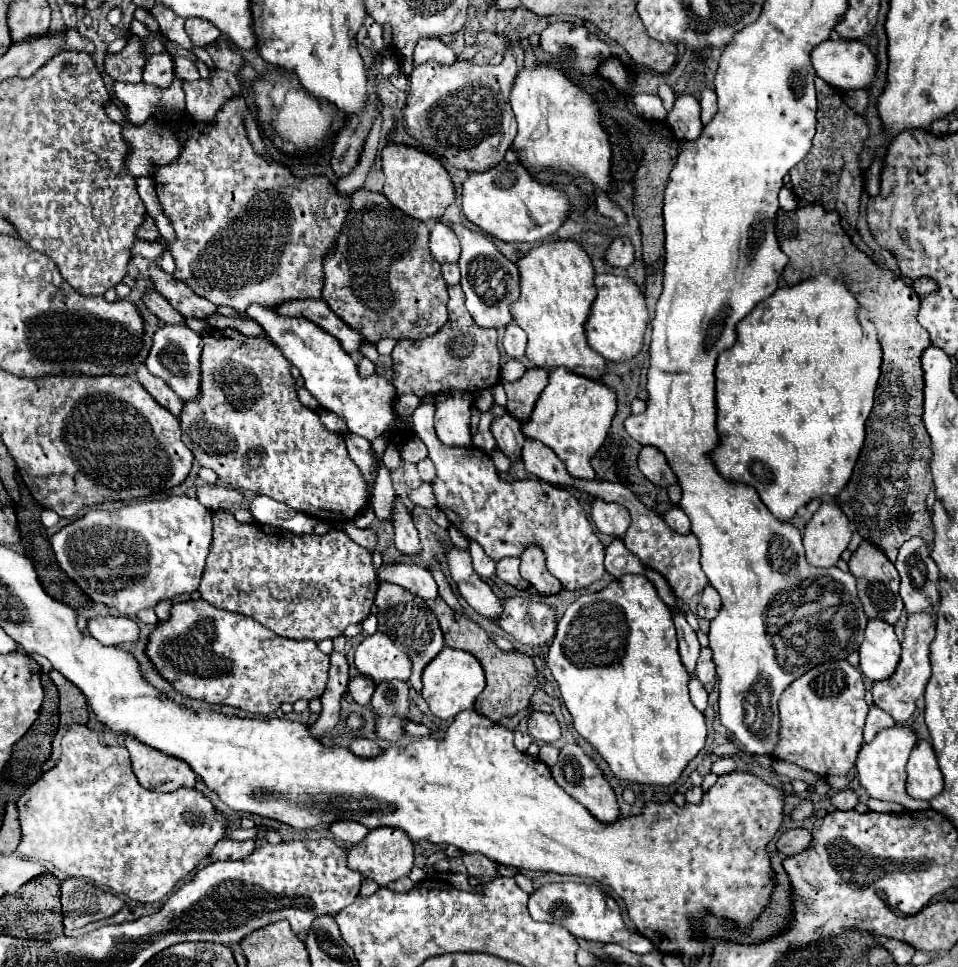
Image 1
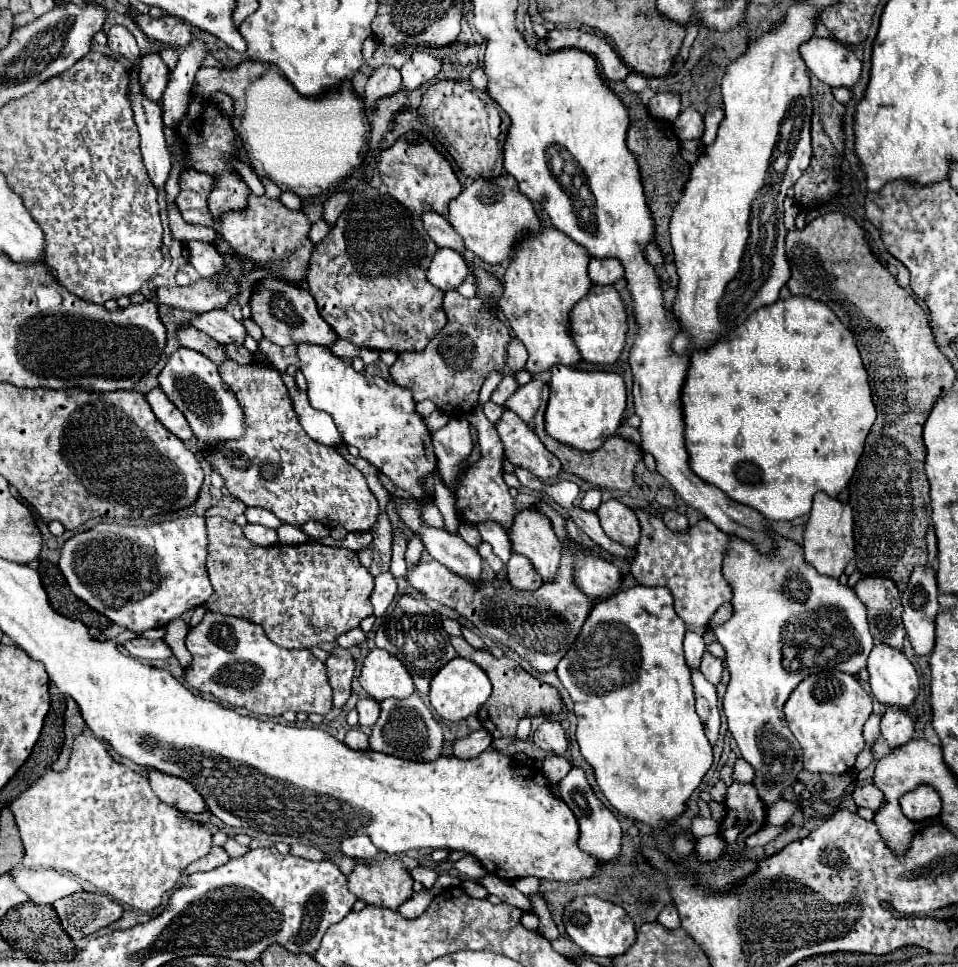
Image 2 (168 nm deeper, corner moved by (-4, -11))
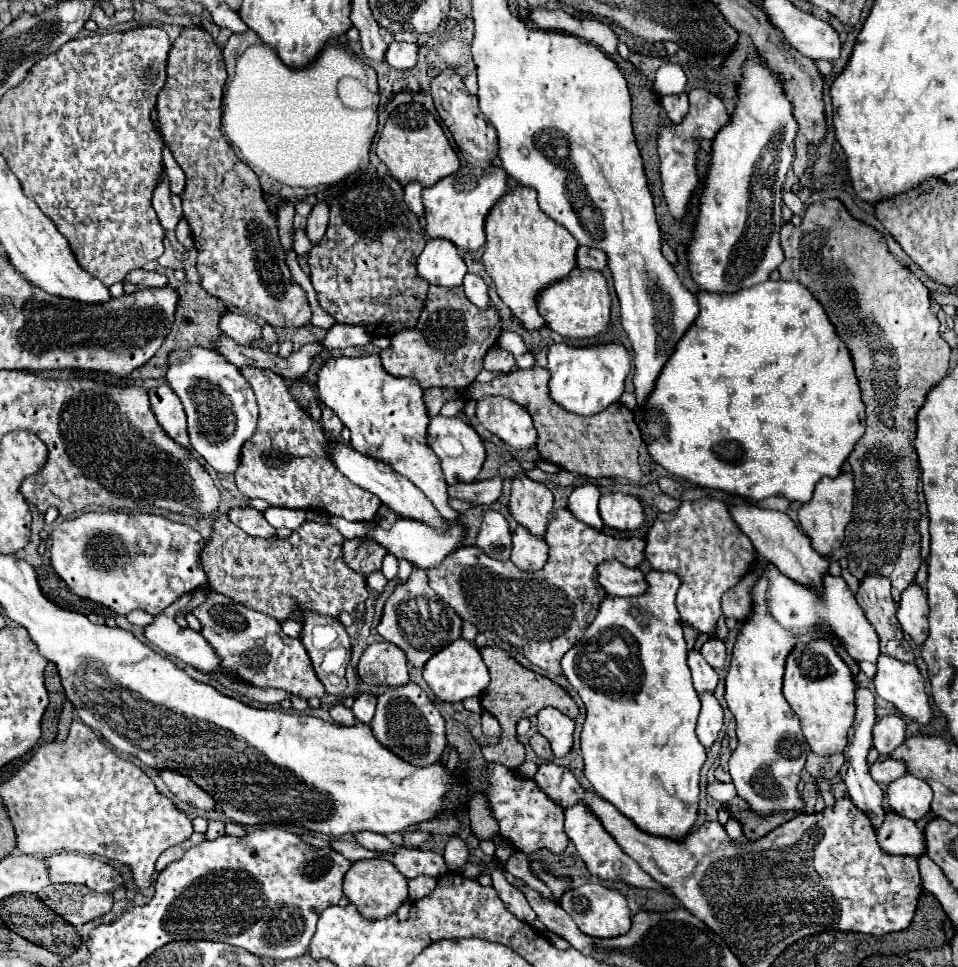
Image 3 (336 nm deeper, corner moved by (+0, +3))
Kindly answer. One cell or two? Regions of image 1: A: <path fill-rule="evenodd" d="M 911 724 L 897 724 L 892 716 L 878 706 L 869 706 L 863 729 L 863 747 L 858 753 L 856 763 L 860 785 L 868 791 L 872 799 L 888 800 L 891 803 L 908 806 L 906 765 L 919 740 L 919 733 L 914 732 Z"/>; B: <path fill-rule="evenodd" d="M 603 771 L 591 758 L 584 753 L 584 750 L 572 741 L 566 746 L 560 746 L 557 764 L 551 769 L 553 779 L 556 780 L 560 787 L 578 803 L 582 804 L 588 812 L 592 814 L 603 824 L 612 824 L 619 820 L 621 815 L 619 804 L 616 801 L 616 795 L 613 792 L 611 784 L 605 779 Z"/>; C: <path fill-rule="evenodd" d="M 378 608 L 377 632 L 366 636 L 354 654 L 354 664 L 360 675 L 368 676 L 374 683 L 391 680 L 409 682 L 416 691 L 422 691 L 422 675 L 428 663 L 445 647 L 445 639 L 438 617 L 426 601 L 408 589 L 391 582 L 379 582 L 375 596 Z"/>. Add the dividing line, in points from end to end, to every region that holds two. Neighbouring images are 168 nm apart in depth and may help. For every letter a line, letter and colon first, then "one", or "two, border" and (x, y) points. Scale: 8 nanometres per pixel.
A: two, border (897, 724), (882, 729), (869, 742), (863, 745)
B: one
C: two, border (377, 632), (382, 632), (407, 655), (411, 664), (409, 681)

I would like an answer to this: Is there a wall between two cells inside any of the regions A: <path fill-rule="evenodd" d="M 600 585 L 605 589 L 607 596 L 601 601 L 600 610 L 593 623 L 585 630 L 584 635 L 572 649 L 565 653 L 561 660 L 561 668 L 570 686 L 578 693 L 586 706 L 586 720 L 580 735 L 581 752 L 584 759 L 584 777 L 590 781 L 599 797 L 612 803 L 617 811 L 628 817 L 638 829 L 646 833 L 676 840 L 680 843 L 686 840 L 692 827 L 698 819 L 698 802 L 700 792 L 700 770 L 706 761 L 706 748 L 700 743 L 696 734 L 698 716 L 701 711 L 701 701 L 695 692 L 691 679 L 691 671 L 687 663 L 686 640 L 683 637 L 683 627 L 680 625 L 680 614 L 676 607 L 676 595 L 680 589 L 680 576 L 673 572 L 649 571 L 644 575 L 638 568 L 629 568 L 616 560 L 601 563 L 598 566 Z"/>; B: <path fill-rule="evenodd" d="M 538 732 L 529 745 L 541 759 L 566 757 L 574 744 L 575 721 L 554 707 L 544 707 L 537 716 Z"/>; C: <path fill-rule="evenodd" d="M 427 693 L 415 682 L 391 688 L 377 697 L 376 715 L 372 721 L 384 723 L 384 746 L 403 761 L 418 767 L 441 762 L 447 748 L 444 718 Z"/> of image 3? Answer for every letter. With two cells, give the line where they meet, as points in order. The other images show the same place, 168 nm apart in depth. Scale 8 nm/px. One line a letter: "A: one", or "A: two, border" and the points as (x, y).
A: two, border (645, 575), (647, 587), (637, 596), (607, 596)
B: two, border (538, 732), (546, 739), (553, 756)
C: one

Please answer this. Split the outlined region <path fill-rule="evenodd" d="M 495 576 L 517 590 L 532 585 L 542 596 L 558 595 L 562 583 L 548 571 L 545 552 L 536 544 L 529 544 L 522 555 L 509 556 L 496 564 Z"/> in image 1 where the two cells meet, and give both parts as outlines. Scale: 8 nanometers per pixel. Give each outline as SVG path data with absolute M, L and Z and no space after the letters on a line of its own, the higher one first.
M529 544L519 556L521 564L520 574L528 585L532 585L542 596L558 595L562 590L562 583L548 571L545 562L545 552L536 544Z
M509 556L496 564L495 576L517 590L524 591L529 585L523 580L519 566L521 560L517 556Z

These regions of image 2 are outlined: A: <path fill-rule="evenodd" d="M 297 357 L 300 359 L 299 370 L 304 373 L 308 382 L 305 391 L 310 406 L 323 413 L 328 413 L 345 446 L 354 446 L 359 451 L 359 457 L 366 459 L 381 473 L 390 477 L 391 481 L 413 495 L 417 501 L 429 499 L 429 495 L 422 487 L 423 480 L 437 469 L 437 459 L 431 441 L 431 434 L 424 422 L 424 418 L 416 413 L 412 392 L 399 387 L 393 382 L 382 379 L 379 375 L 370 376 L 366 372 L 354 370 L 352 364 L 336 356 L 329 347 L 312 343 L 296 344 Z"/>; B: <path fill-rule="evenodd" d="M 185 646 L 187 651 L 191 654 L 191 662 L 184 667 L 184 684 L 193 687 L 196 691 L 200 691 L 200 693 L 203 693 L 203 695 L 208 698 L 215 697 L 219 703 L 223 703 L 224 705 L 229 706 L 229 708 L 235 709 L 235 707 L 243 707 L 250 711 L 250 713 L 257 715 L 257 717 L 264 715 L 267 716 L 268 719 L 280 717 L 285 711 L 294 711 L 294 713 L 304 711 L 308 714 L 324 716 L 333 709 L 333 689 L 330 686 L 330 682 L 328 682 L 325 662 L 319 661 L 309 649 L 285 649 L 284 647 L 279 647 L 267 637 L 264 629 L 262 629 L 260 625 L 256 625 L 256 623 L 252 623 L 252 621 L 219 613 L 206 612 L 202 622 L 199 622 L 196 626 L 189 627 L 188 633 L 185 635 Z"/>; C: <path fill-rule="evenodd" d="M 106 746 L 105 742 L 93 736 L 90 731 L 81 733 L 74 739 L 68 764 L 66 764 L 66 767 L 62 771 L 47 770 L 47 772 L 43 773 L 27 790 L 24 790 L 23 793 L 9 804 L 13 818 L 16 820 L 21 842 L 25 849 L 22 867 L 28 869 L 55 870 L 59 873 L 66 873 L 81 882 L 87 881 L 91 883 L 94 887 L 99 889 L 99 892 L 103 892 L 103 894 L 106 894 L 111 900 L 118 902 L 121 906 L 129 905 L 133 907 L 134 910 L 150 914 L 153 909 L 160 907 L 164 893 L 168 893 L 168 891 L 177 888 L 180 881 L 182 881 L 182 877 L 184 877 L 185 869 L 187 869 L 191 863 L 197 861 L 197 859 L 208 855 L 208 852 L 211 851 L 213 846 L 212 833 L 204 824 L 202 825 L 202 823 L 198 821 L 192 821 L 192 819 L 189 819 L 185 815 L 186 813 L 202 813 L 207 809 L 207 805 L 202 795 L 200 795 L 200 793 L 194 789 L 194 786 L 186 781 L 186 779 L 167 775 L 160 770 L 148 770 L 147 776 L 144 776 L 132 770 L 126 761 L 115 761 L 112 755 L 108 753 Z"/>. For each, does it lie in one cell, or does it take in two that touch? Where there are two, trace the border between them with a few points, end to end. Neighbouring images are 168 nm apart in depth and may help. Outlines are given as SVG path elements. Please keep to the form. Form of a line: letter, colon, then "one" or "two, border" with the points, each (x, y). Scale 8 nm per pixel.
A: one
B: one
C: two, border (147, 776), (146, 778), (151, 790), (161, 800), (185, 813)

